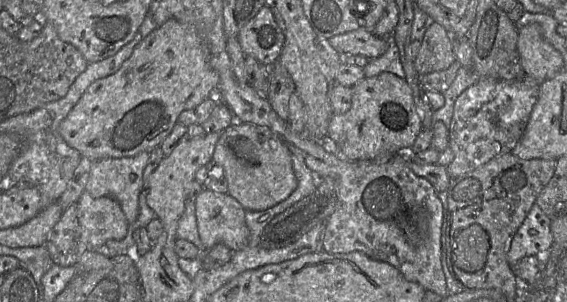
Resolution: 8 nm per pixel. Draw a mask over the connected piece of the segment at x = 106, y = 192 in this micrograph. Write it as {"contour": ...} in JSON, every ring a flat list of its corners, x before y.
{"contour":[[149,152,133,157,104,158,93,161,85,191,93,198,111,197,121,206,130,224,139,214,139,195,143,190,142,175]]}

